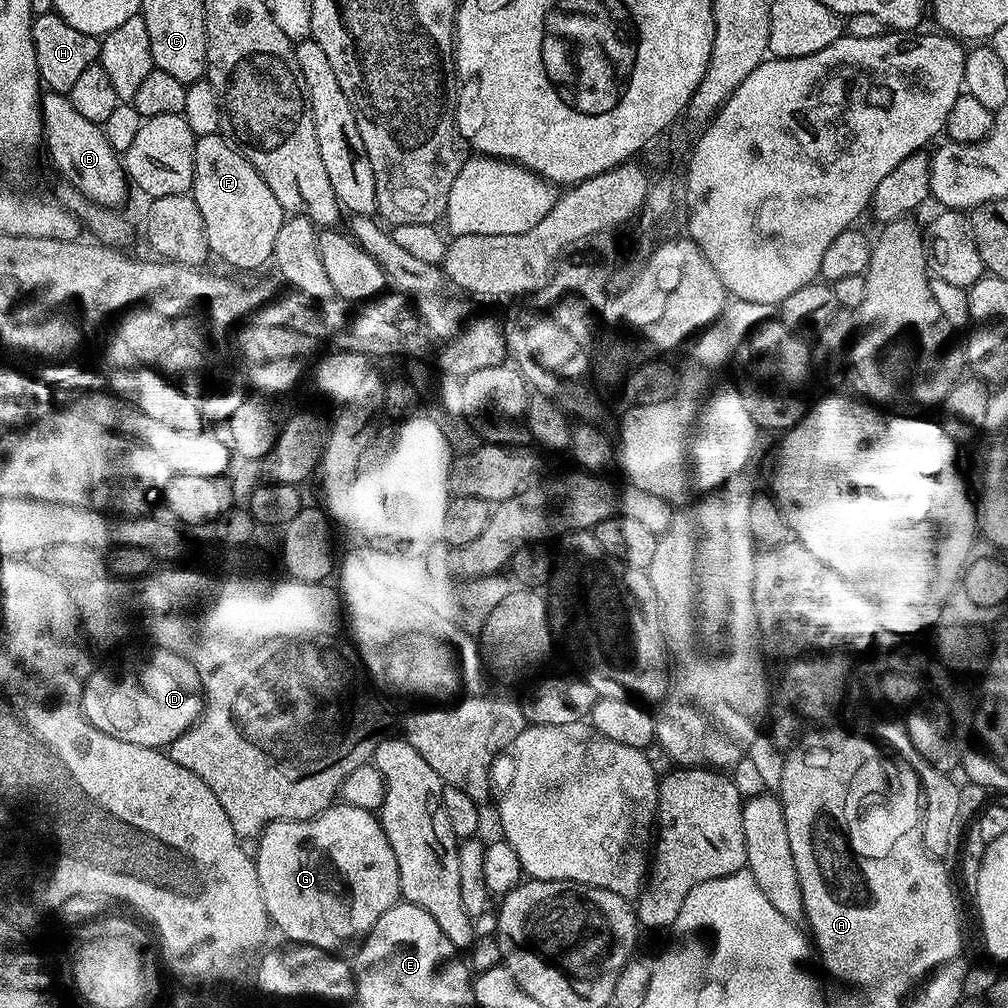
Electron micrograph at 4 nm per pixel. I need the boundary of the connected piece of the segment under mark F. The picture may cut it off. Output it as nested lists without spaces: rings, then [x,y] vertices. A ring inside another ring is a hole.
[[[223,135],[202,136],[196,141],[194,178],[190,194],[202,210],[206,222],[208,251],[225,260],[232,268],[260,268],[271,261],[278,230],[282,230],[286,213],[278,206],[274,190],[266,186],[262,174]]]

